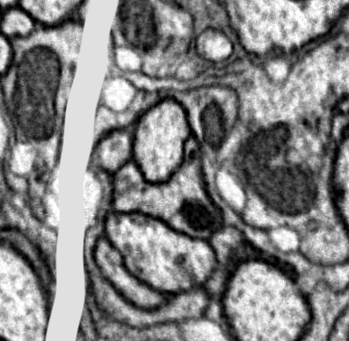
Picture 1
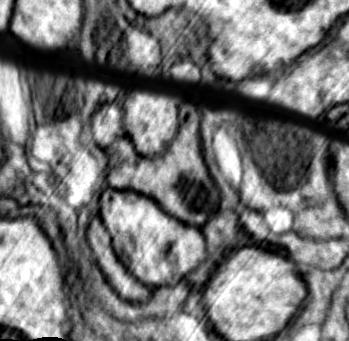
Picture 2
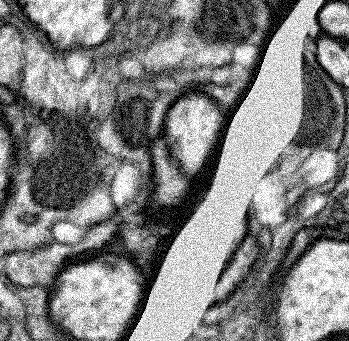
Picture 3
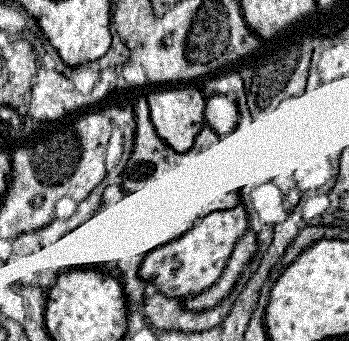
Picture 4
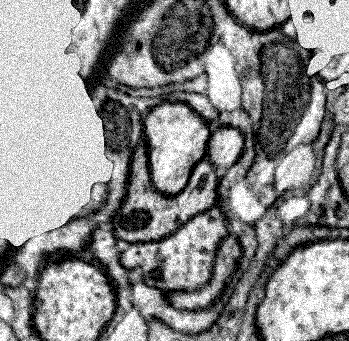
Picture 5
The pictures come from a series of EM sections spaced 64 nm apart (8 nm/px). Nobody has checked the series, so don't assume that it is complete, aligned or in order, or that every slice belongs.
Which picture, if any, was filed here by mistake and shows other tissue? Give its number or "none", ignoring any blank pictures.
none

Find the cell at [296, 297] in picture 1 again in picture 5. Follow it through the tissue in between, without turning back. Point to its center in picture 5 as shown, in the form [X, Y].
[77, 300]

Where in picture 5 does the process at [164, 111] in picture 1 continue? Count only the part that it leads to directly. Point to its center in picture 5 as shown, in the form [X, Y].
[179, 140]

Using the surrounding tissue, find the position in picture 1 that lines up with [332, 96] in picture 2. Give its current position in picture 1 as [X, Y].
[343, 88]

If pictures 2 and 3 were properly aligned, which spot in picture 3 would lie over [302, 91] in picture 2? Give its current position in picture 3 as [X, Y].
[40, 68]

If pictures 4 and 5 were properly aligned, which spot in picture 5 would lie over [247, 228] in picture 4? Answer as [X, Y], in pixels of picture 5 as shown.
[228, 230]

